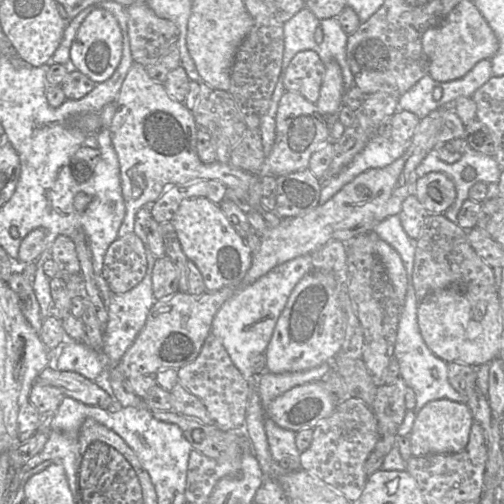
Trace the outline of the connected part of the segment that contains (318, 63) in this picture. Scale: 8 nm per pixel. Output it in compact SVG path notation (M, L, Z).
M300 51L287 67L284 88L286 91L302 95L315 104L319 99L325 69L325 64L315 51Z

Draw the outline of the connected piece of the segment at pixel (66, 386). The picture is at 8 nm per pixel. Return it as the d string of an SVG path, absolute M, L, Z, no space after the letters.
M49 367L37 376L34 384L50 385L61 393L89 406L104 409L122 407L112 396L96 382L75 372L58 371Z

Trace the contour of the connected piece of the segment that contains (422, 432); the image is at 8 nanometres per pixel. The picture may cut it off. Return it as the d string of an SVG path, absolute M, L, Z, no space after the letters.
M447 399L433 400L416 414L409 434L411 452L414 456L460 452L468 443L473 423L473 416L466 403L457 403Z

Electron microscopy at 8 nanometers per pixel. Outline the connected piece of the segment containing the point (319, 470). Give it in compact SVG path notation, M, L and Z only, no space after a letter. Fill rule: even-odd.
M357 398L341 400L336 403L333 412L313 428L311 445L300 453L301 469L353 502L360 497L366 485L369 476L365 471L365 462L378 438L378 423L371 407Z

